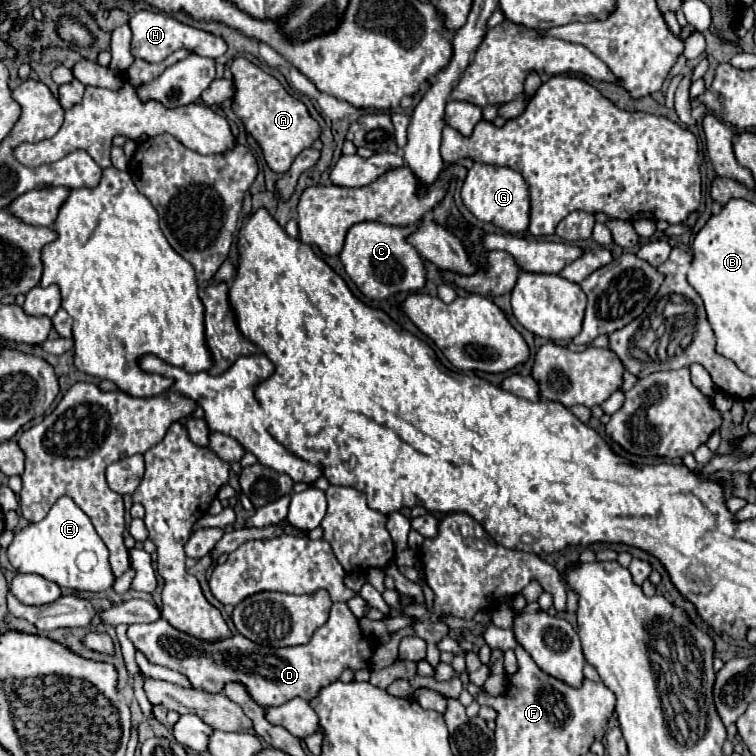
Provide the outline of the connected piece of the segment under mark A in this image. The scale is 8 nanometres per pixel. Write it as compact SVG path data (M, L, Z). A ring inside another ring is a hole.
M237 57L229 69L233 73L233 87L235 87L233 113L243 121L245 131L259 143L267 165L275 173L283 175L291 167L295 157L303 149L309 149L315 139L319 139L321 135L319 123L309 115L305 103L291 97L273 75L265 73L249 59Z

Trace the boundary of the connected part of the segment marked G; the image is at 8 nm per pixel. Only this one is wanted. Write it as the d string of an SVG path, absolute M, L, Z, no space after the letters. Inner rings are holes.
M473 163L469 169L463 189L461 189L461 199L465 207L485 223L493 223L501 227L507 233L521 233L529 225L529 191L525 185L525 179L521 173L509 169L509 167L497 167L497 165L487 165L487 163Z

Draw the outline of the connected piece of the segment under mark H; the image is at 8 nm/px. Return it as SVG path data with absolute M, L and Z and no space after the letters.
M143 9L129 19L129 27L131 27L131 53L137 59L145 59L147 63L159 63L177 49L189 49L189 51L203 55L203 57L219 57L227 51L227 45L221 37L211 35L201 29L195 29L191 25L185 25L161 11Z

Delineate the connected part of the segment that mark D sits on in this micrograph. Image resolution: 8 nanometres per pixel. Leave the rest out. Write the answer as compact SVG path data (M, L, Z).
M333 603L327 623L315 631L309 643L297 647L263 647L253 641L245 641L241 635L233 635L229 641L217 641L217 645L205 645L205 641L197 641L195 637L177 631L165 619L129 625L127 637L151 663L187 675L195 689L219 693L225 683L241 681L251 697L263 707L277 707L293 697L311 701L323 687L335 683L345 669L371 669L371 659L377 647L377 643L369 641L369 637L361 633L359 621L349 611L347 603Z

